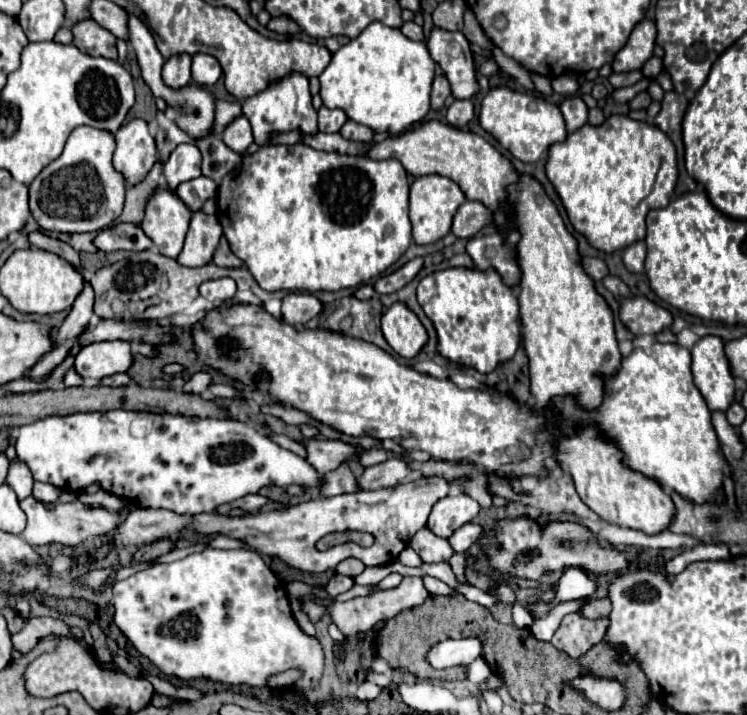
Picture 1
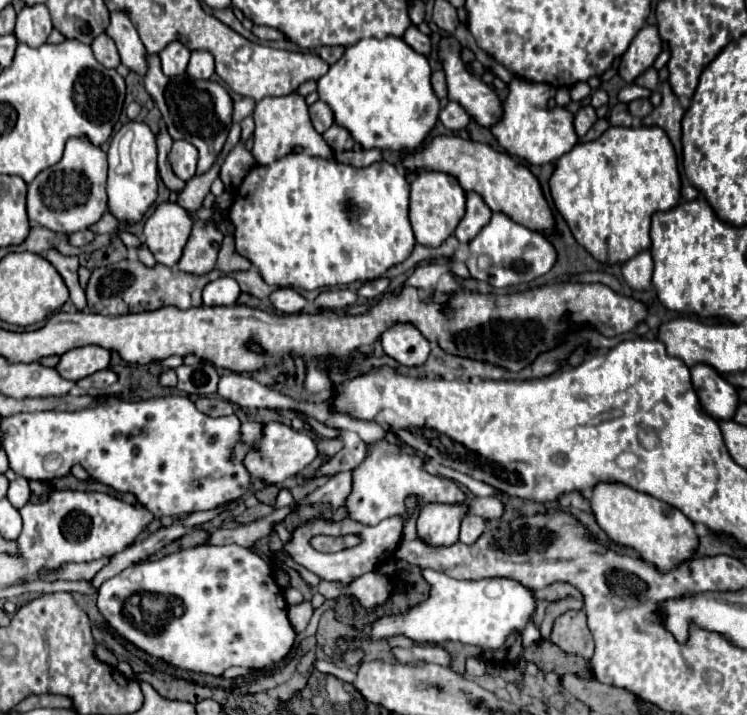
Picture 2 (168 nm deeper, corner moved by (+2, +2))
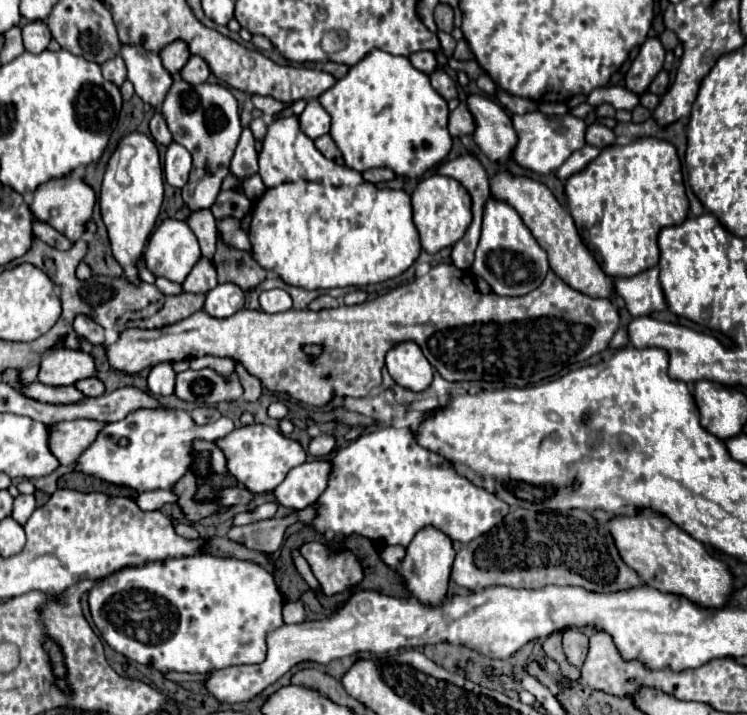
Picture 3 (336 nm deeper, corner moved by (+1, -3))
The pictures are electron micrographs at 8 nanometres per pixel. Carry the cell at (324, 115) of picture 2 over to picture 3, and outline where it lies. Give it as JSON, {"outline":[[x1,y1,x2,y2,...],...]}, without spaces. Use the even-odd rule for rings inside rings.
{"outline":[[308,101,300,115,300,127,310,139,318,139,330,131,330,115,318,101]]}

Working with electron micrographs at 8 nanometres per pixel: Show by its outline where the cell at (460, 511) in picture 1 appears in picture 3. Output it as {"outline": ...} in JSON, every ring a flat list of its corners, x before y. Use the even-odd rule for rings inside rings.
{"outline":[[424,527,416,533,412,543,406,547,406,557,402,561,400,573,404,577,404,583,408,585,408,589,418,601,430,603,430,605,442,603,448,591,448,579,450,579,450,567,452,567,454,555,456,551,452,547,452,539,448,539,448,535,444,535,442,531,436,531,436,527]]}

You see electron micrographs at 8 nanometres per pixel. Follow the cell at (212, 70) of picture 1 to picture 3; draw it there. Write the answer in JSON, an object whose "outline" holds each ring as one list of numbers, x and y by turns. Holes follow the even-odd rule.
{"outline":[[192,55,192,57,188,59,188,63,184,65,184,69,180,71,180,77,182,77,184,81,192,83,192,85,204,83,204,81,208,79,208,75,210,75,208,63,206,63,202,57,198,57,198,55]]}

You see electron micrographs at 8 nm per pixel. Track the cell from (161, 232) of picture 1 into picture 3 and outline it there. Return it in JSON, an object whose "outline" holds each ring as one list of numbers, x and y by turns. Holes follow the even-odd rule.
{"outline":[[164,219,150,235,144,259,154,275,182,283,200,259,198,239,186,221]]}

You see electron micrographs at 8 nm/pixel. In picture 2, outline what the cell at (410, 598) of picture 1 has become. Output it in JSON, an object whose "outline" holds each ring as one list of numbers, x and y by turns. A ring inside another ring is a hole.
{"outline":[[301,602,297,606,291,606,289,608,289,622,293,626,295,632,303,632,311,620,311,614,313,614,313,608,311,608,311,602]]}

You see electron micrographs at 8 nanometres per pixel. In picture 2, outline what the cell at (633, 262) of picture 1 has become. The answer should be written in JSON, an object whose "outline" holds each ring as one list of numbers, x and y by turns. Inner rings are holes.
{"outline":[[639,252,635,258,627,260,621,268,623,280,629,284,629,288,633,290,647,290,651,284,651,276,653,276,653,258,651,252]]}

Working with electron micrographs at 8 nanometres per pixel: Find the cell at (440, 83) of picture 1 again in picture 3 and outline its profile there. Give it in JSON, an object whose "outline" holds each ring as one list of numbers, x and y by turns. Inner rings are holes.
{"outline":[[434,71,434,73,430,75,430,81,432,81,432,87,434,87,446,101,450,101,450,99,456,97,456,85,454,85,454,81,448,77,446,71]]}

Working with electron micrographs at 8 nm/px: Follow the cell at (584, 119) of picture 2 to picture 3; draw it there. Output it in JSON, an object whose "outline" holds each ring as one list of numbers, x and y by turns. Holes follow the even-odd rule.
{"outline":[[592,123,592,125,588,125,588,129,586,129,586,143,604,149,604,147,608,147,608,145,614,143,614,131,608,129,608,127,602,125,602,123]]}

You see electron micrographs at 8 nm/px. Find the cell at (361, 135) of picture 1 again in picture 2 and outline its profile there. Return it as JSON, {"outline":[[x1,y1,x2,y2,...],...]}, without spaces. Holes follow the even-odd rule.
{"outline":[[333,124,329,130,323,132,323,140,337,152,343,152,343,150,351,150,355,146,351,134,347,134,347,130,343,130,341,126]]}

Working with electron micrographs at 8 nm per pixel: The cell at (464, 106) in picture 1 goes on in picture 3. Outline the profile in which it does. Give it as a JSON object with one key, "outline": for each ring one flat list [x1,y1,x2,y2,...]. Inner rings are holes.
{"outline":[[460,103,460,105,450,113,448,131,450,131,452,137,462,137,462,135,468,135,468,133,474,131,472,113,468,111,468,107,466,107,464,103]]}

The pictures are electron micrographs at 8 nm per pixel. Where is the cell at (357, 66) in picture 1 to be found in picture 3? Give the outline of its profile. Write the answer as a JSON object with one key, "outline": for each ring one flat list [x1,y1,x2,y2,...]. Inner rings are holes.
{"outline":[[374,49,362,61,350,67,350,71,338,79,328,91,324,91,318,101,332,117,330,135,336,141,346,167,356,171,366,171,372,167,388,167,400,177,420,177,426,171,438,167,452,147,448,135,448,105,428,83,428,75,416,71,408,57,390,55,386,51]]}

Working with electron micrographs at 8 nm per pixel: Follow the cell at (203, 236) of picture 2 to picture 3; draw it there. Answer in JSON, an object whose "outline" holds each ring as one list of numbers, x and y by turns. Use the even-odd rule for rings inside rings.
{"outline":[[204,255,198,259,196,267,192,267,192,271,188,273,188,277,182,283,184,291,190,291,190,293,208,293,216,285,218,285,216,269,214,269,212,261]]}

